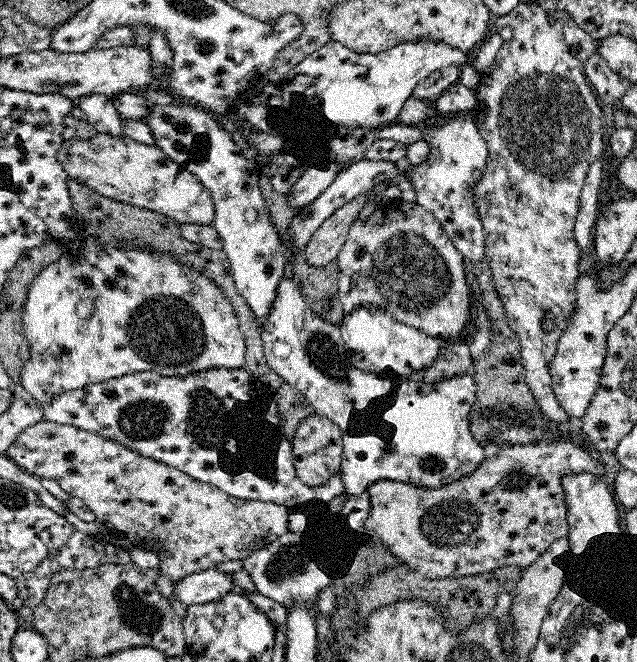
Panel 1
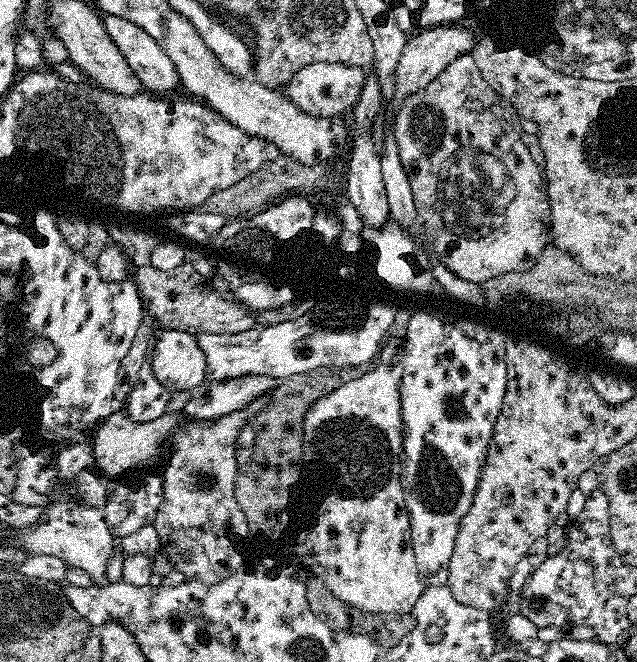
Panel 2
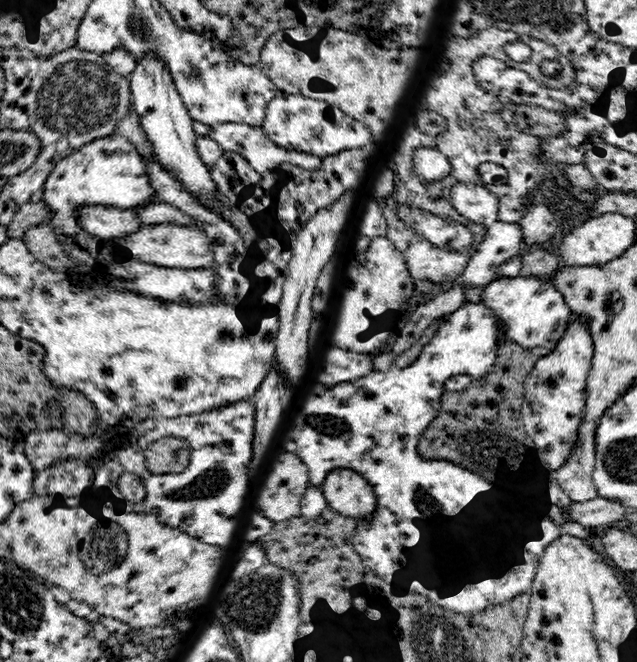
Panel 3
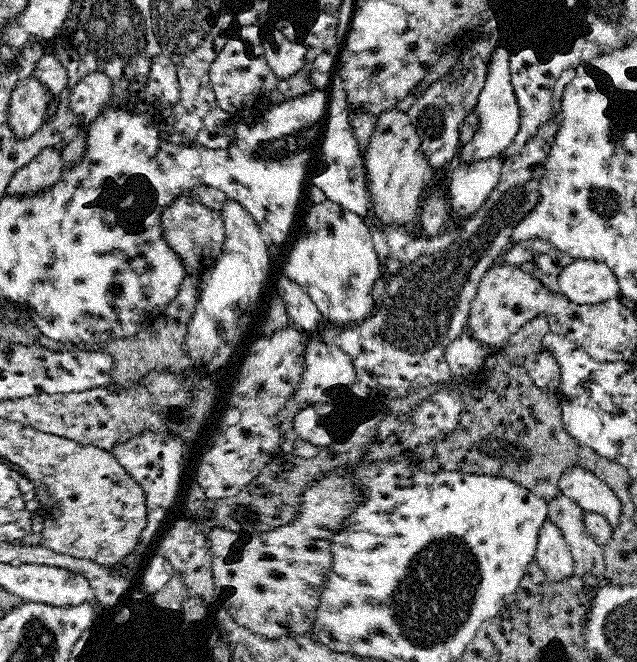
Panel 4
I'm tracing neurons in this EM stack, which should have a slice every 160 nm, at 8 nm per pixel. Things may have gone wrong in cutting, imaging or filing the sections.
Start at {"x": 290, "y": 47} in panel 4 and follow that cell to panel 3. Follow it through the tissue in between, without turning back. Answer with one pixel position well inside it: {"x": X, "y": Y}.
{"x": 215, "y": 87}

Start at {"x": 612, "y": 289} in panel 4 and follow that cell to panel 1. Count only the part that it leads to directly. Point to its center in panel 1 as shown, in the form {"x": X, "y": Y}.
{"x": 616, "y": 231}

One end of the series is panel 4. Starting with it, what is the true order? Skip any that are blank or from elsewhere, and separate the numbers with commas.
4, 3, 1, 2

